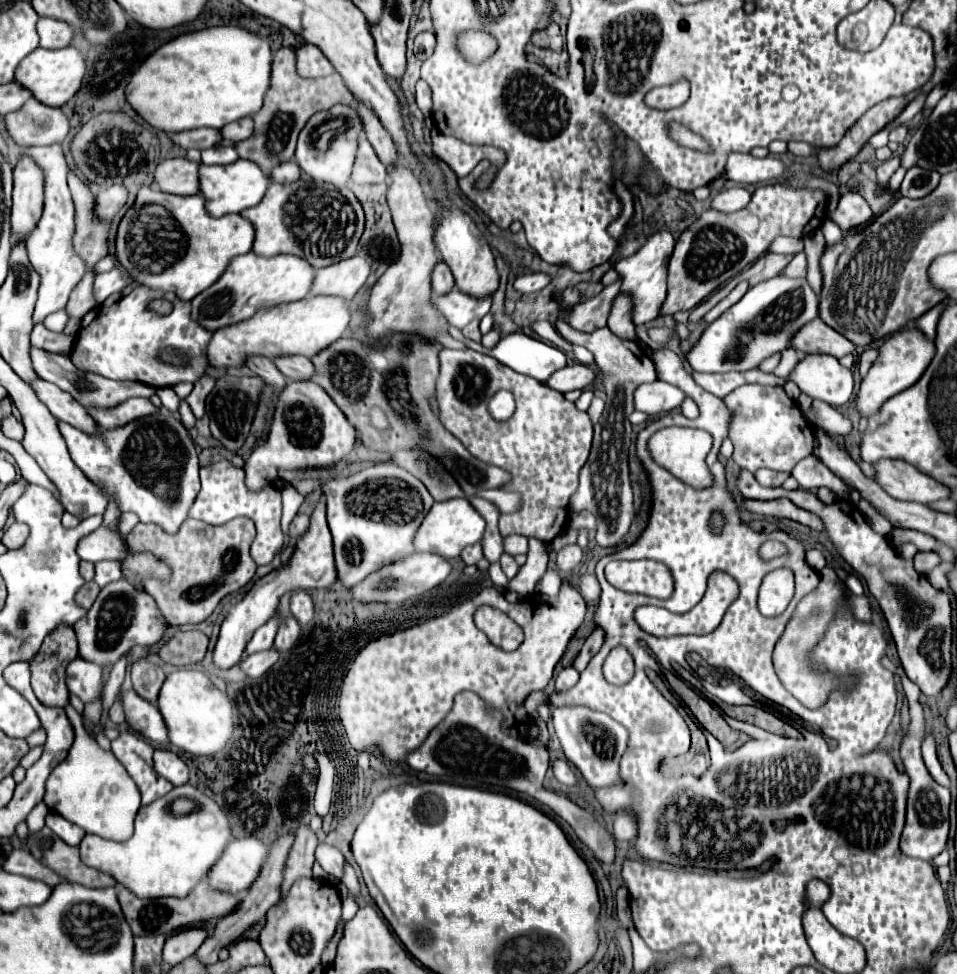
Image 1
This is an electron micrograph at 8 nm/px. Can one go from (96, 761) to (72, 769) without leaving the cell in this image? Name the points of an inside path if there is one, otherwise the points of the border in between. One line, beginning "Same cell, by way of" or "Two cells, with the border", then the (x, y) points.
Same cell, by way of (84, 768)

